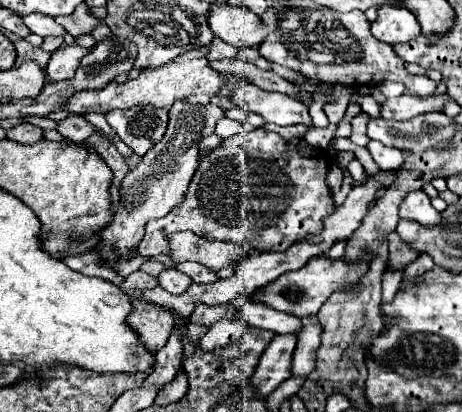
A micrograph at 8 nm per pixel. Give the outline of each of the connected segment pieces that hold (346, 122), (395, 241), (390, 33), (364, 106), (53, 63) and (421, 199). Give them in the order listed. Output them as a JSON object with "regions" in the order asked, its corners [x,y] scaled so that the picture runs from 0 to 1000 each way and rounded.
{"regions":[[[[753,255],[753,269],[749,269],[742,289],[729,306],[723,330],[725,335],[729,333],[753,335],[760,328],[762,284],[766,284],[766,279],[773,279],[775,274],[779,274],[779,269],[775,269],[775,260],[771,260],[771,255]]],[[[844,566],[840,590],[844,590],[844,648],[848,653],[879,648],[883,638],[905,629],[905,614],[896,604],[887,604],[857,566]]],[[[831,12],[818,22],[818,41],[805,56],[805,85],[840,109],[879,104],[896,95],[909,75],[909,61],[900,56],[900,41],[883,32],[874,17],[844,17]]],[[[766,226],[762,240],[758,240],[758,250],[775,250],[779,265],[784,265],[788,274],[797,274],[801,284],[823,282],[823,255],[818,255],[805,235],[797,235],[797,231],[775,231],[775,226]]],[[[134,109],[130,119],[121,119],[104,148],[104,163],[100,163],[100,182],[113,201],[121,197],[134,197],[134,192],[152,192],[165,167],[169,167],[169,153],[173,143],[190,129],[186,114],[152,114],[152,109]]],[[[892,464],[866,498],[866,527],[900,536],[918,551],[939,551],[952,541],[952,517],[931,498],[931,478],[918,464]]]]}

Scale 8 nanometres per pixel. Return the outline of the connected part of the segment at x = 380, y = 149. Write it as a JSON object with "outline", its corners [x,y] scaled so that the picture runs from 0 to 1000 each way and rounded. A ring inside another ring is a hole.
{"outline":[[[803,340],[794,359],[825,413],[857,413],[874,396],[874,374],[853,357]]]}

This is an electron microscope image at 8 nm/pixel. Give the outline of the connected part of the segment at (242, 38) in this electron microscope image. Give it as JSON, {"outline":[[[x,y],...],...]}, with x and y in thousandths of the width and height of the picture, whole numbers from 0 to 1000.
{"outline":[[[459,7],[455,70],[468,90],[506,114],[558,114],[576,90],[576,70],[554,32],[532,17],[511,17],[494,7]]]}

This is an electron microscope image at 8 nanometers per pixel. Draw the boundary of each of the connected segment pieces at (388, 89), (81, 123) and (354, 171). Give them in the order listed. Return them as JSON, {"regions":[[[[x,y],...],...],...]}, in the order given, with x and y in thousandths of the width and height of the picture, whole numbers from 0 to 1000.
{"regions":[[[[835,197],[835,201],[823,201],[818,211],[823,211],[823,221],[827,221],[840,240],[853,240],[853,235],[874,231],[874,206],[870,206],[870,201],[848,201],[848,197]]],[[[156,279],[156,284],[143,284],[134,294],[126,294],[126,308],[121,318],[156,342],[156,347],[182,347],[190,328],[203,323],[203,308],[182,289],[182,284],[169,284],[169,279]]],[[[766,381],[758,388],[751,413],[760,422],[766,439],[790,439],[794,427],[781,396]]]]}

